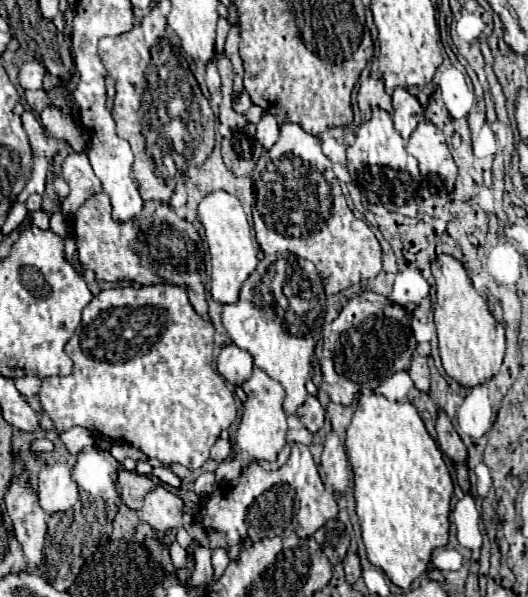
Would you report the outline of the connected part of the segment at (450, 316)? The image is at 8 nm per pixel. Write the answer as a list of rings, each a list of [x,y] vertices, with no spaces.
[[[439,255],[431,263],[431,269],[437,283],[435,325],[443,367],[449,377],[457,379],[465,387],[481,385],[483,381],[491,379],[501,367],[505,353],[505,329],[495,321],[487,301],[475,291],[461,261],[451,255]]]

